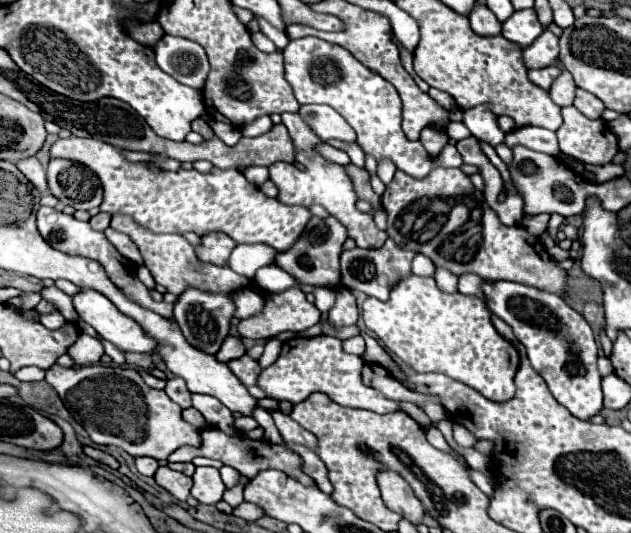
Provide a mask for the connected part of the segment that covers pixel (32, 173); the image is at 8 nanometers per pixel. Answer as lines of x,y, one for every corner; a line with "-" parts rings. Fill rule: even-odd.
30,157
30,159
20,159
16,163
16,167
40,189
40,191
48,191
46,187
46,169
40,165
40,161
36,157

